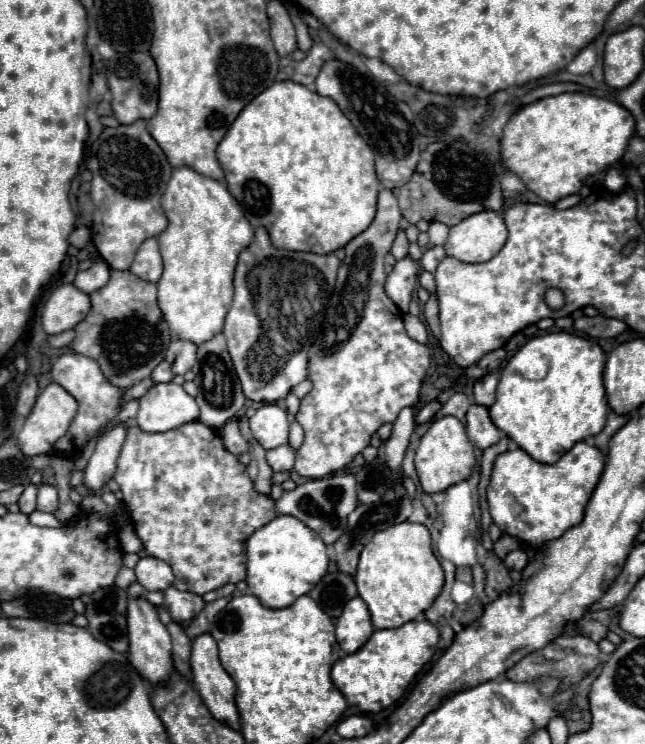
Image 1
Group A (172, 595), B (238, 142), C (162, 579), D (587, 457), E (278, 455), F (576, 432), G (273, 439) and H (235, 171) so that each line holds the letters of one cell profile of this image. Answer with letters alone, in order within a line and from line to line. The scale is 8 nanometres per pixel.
A
B H
C
D
E
F
G

